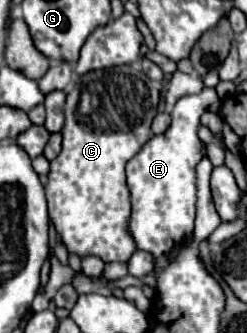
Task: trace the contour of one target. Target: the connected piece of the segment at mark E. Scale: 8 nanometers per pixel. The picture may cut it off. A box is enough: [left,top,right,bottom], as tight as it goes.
[127,88,219,260]

